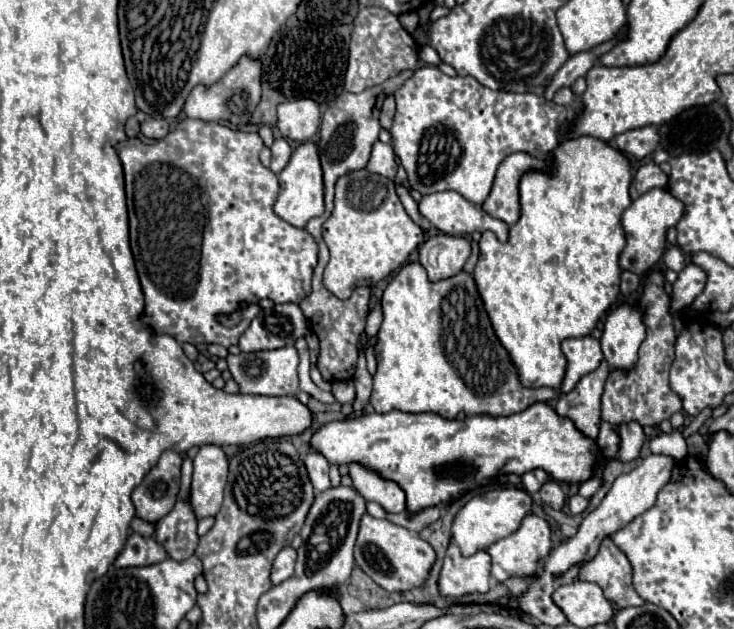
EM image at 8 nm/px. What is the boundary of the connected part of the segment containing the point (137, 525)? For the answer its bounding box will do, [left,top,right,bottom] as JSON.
[131,517,155,536]

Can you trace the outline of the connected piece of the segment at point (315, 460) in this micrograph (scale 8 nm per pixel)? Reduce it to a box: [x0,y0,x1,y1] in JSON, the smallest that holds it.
[305,452,331,492]

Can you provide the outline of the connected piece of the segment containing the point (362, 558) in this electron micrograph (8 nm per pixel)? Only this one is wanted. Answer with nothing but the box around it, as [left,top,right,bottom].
[355,514,435,592]

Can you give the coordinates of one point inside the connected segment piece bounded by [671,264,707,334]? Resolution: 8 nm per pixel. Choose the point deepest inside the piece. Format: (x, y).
(691, 281)

